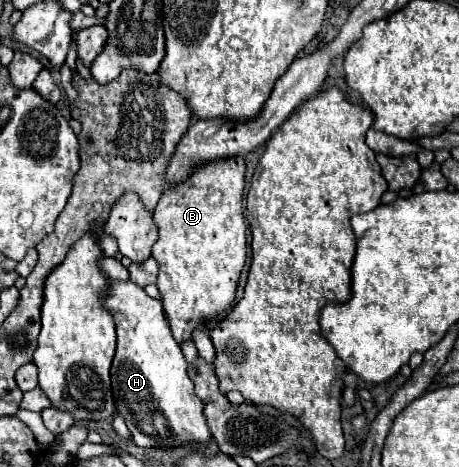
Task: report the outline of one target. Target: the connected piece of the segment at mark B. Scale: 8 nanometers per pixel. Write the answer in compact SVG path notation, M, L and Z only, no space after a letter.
M226 157L194 167L190 175L164 191L154 207L158 241L152 257L160 265L158 289L174 339L192 339L192 331L220 311L228 311L236 297L236 285L246 261L244 223L244 157Z

